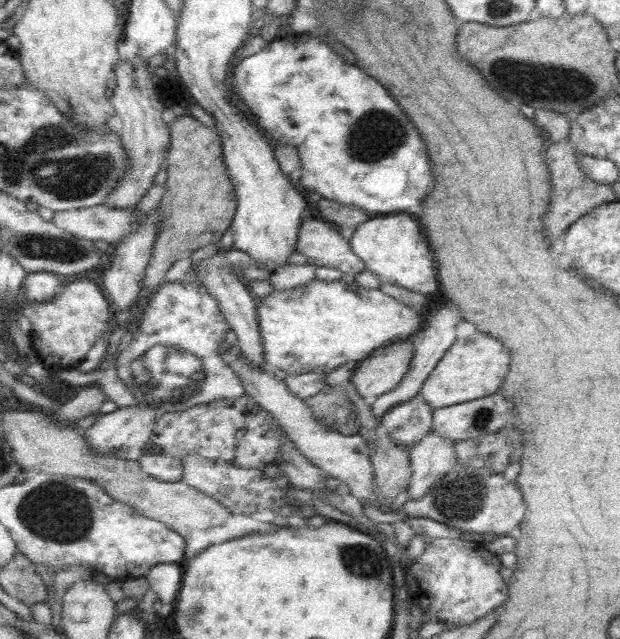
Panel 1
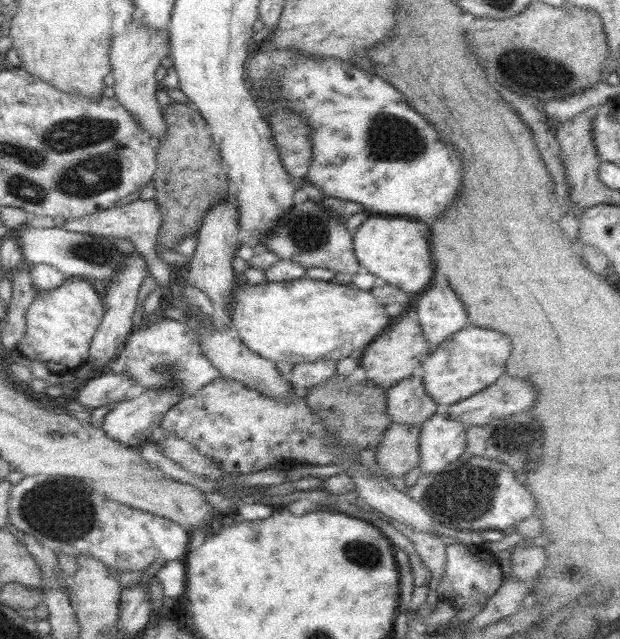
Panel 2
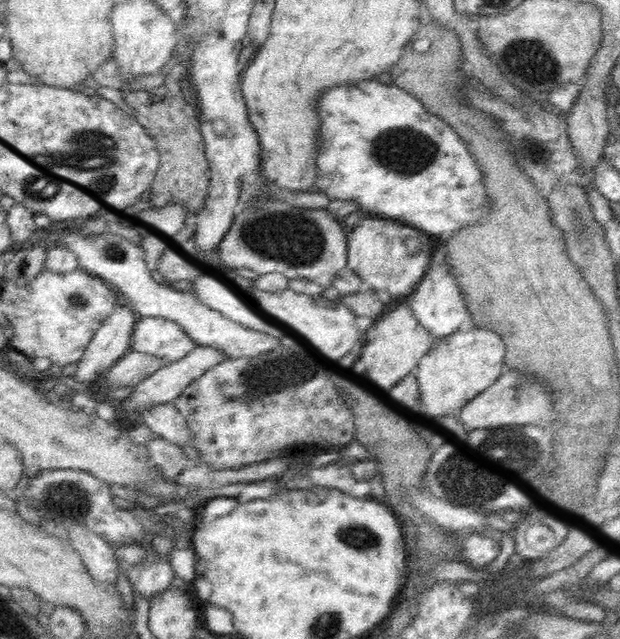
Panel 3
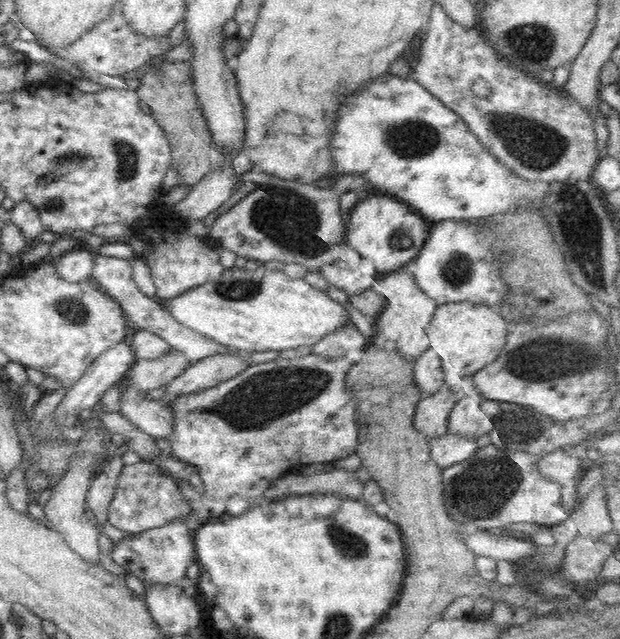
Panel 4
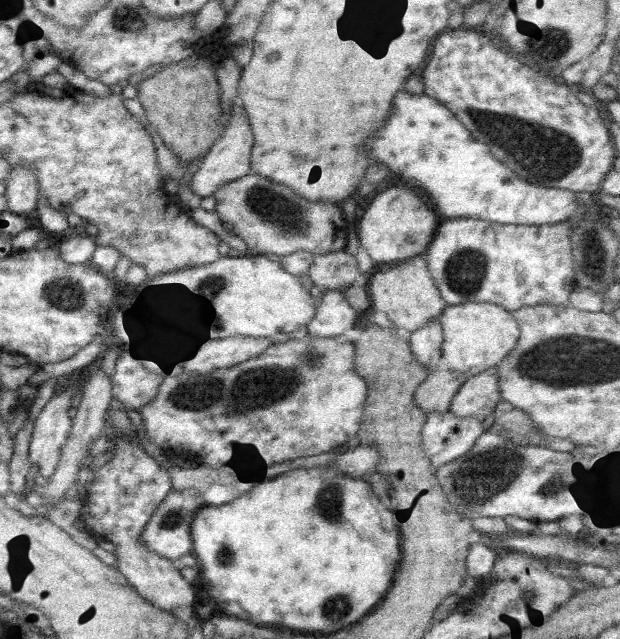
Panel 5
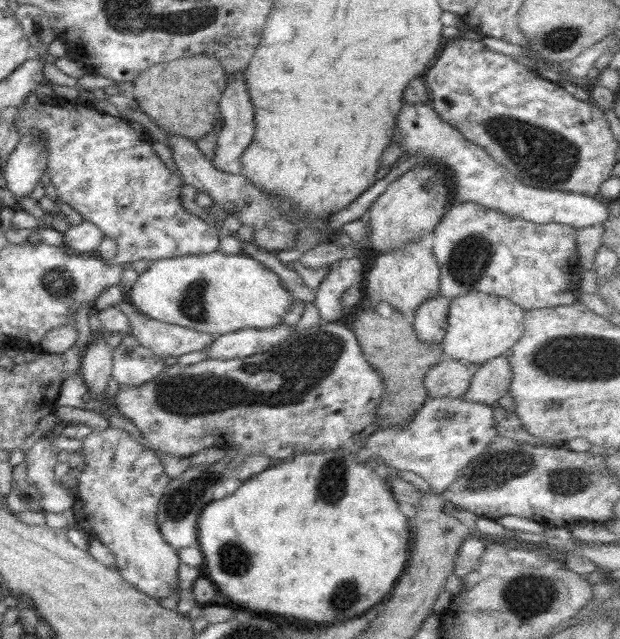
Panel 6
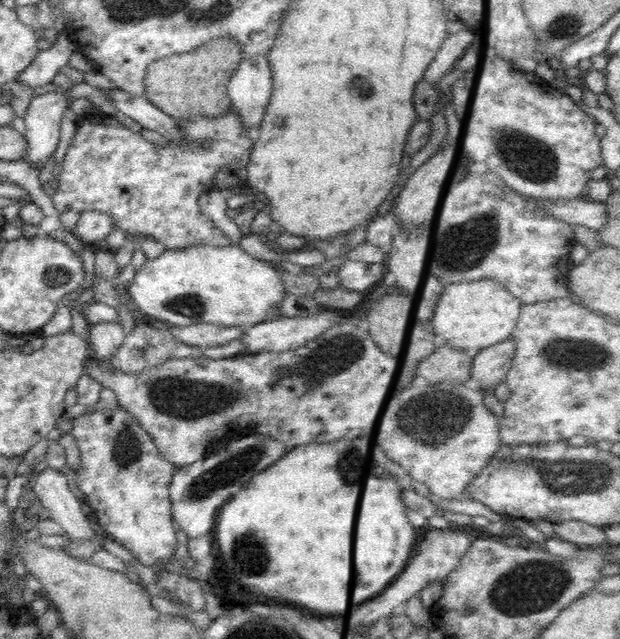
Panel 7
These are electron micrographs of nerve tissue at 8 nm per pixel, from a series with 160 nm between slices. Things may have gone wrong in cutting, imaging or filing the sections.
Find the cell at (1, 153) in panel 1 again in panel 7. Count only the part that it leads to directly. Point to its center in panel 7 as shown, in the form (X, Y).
(150, 191)

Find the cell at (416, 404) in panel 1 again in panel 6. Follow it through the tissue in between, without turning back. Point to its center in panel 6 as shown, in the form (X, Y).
(430, 320)

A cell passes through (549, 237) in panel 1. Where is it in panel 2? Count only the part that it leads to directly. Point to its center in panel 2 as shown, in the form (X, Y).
(579, 163)

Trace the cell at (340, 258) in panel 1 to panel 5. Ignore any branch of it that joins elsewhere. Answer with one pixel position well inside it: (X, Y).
(273, 220)

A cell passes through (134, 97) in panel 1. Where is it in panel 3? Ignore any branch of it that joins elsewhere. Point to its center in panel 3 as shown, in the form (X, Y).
(144, 39)

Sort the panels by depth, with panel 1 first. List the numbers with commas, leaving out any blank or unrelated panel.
1, 2, 3, 4, 5, 6, 7

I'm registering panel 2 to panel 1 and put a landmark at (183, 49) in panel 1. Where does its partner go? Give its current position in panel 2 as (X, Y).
(183, 49)

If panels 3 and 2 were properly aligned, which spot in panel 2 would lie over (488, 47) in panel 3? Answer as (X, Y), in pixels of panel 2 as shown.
(491, 43)

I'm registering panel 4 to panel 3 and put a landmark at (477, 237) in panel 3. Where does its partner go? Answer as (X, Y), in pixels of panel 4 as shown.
(475, 223)

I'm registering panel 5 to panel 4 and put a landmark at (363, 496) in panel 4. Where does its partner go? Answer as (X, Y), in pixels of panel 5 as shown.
(356, 489)

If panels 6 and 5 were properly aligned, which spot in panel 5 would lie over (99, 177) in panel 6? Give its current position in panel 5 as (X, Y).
(99, 177)

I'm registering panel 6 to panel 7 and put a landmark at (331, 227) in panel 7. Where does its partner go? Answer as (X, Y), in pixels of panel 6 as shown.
(319, 225)

